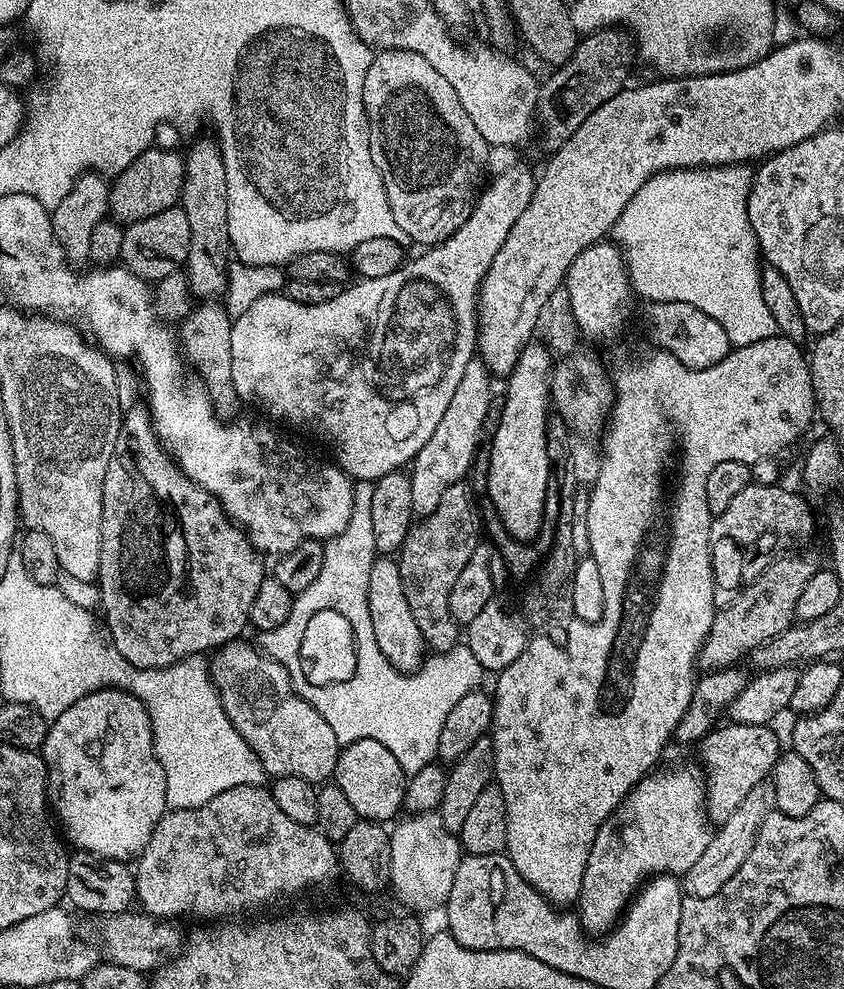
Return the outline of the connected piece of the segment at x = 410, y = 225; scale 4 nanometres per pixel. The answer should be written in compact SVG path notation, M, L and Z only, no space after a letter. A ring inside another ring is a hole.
M390 49L388 51L377 51L372 57L372 65L366 74L366 82L362 86L362 98L364 99L364 112L368 115L368 141L370 142L370 158L374 158L374 166L384 183L386 198L390 202L390 210L394 214L394 222L398 222L400 229L404 231L405 237L410 241L417 240L420 246L435 246L442 240L455 234L466 222L466 218L472 213L474 201L478 196L480 184L480 171L485 171L488 163L489 144L483 140L470 115L462 108L454 87L442 78L434 67L426 62L421 54L412 53L408 49Z

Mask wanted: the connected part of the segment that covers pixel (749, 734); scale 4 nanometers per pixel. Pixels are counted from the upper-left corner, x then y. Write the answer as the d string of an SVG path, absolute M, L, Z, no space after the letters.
M725 723L725 728L713 727L712 731L699 741L699 759L707 769L708 815L713 821L723 822L742 806L742 798L758 786L758 782L769 779L772 768L780 757L782 745L780 740L766 724L734 724Z

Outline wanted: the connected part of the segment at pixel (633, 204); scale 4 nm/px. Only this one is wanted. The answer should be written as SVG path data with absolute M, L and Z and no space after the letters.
M721 166L719 168L674 168L666 172L658 172L641 186L638 194L630 198L630 202L622 210L622 214L616 220L614 240L622 249L624 262L628 269L628 278L632 281L632 290L637 297L645 296L648 302L661 304L662 302L686 302L692 309L697 308L710 318L714 318L726 330L732 345L740 340L748 340L750 343L762 342L766 338L777 335L776 319L770 314L770 306L764 297L760 274L762 271L762 253L760 243L756 240L756 234L752 229L752 222L748 217L748 196L752 193L753 169L748 166Z

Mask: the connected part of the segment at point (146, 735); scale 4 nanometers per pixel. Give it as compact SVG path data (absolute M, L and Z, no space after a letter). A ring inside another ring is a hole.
M99 688L98 691L90 693L89 696L83 696L81 700L74 702L74 706L62 710L62 714L58 714L55 720L49 723L48 733L45 736L42 747L42 755L44 757L44 765L48 771L50 808L58 821L59 827L62 829L63 835L69 841L72 839L76 843L75 847L81 852L93 852L111 860L123 860L125 862L139 857L145 846L150 842L158 822L164 817L164 813L168 808L168 803L166 802L166 774L164 773L164 767L161 766L156 757L156 751L152 745L152 723L148 717L146 706L141 700L134 694L125 692L123 688Z

